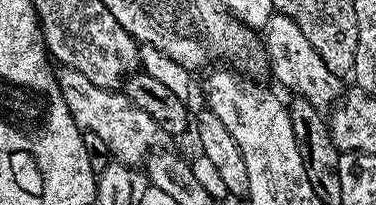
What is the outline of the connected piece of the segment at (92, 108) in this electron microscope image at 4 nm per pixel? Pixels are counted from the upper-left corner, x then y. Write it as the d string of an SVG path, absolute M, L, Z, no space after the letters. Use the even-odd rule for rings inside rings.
M63 67L57 75L61 97L73 117L73 121L83 131L97 133L101 141L111 150L112 156L126 165L142 164L152 150L151 142L160 134L159 126L141 109L127 99L126 94L115 89L98 87L71 67ZM119 94L119 95L118 95ZM151 147L151 148L150 148Z

